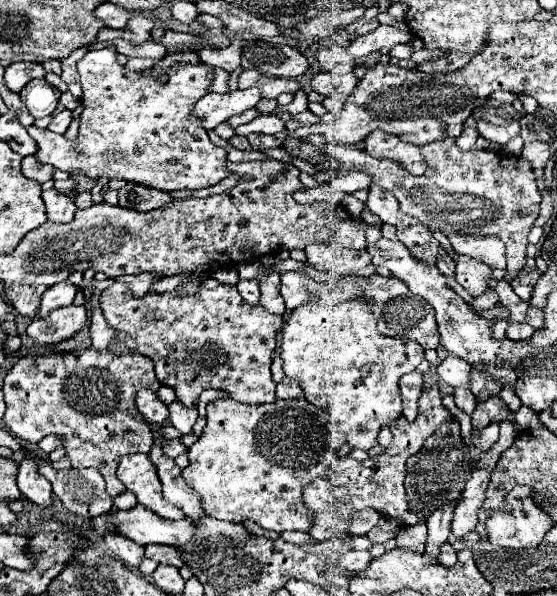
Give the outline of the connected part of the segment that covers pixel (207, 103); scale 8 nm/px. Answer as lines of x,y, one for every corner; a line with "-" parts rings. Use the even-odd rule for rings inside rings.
246,88
246,90
226,92
226,94
210,92
194,104
192,114
200,116
204,128
210,130
210,128
216,128
220,122
236,114
242,114
248,108
254,108
260,100
262,96
260,92
256,92
256,88

